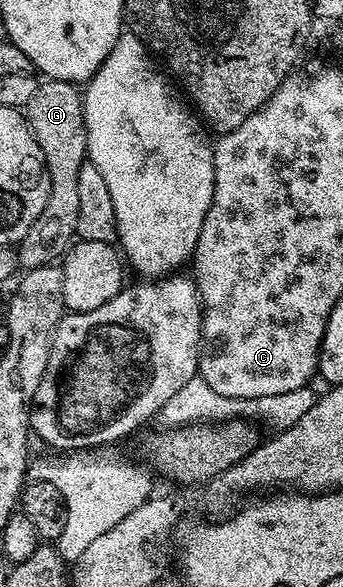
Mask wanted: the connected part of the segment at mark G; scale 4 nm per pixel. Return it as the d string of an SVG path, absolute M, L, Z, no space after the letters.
M42 81L35 88L35 96L31 96L29 103L24 106L23 113L43 152L43 160L51 180L51 192L39 220L31 224L27 236L23 236L16 247L17 261L28 271L54 265L73 245L79 216L79 168L83 168L87 161L89 149L83 94L74 83Z

